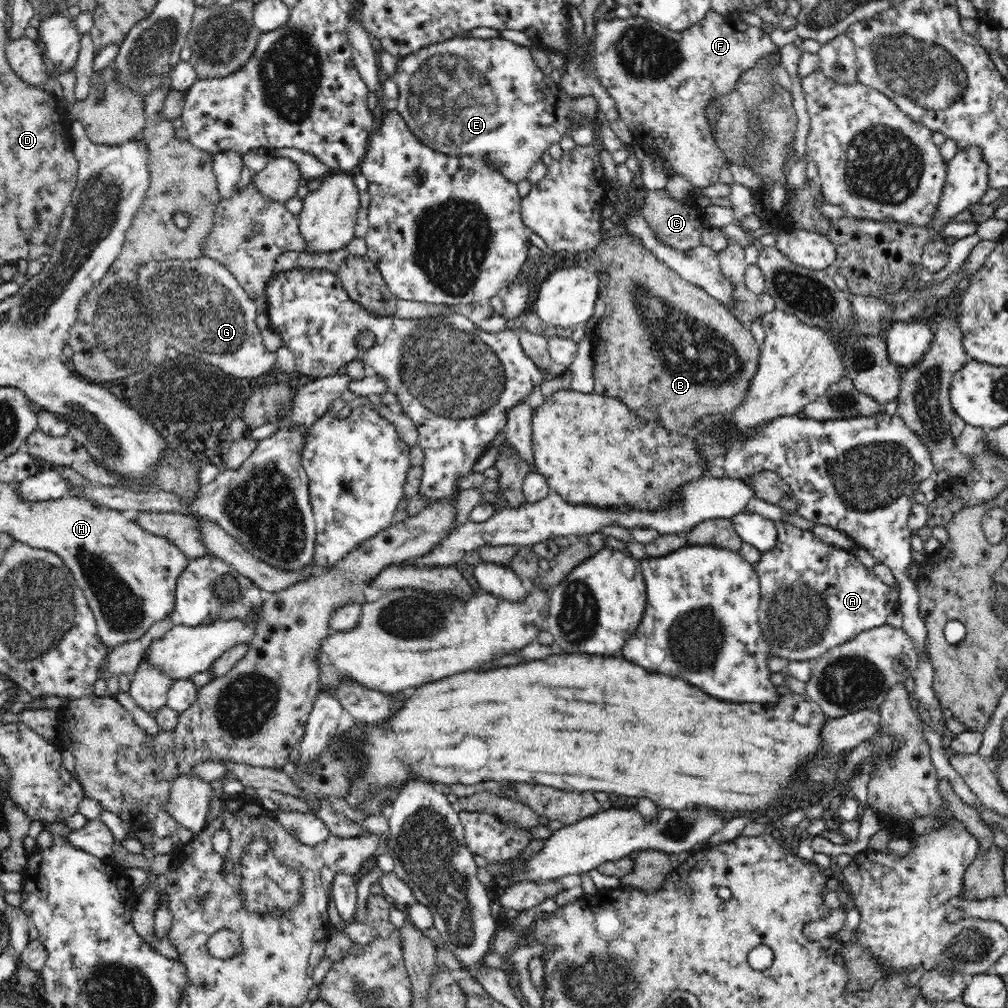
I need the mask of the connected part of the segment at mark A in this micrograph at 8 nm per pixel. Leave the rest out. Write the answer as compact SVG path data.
M777 520L775 521L777 528L777 543L772 547L771 551L764 551L761 554L760 560L755 563L755 571L759 576L760 585L760 606L759 606L759 618L760 627L762 627L764 633L764 639L766 643L770 645L772 654L782 658L787 658L789 661L812 661L821 657L827 650L844 644L848 640L856 638L861 632L870 630L886 624L888 616L897 612L901 606L899 601L899 585L895 584L894 587L886 585L871 569L863 566L858 560L858 557L851 552L851 550L836 548L826 543L820 542L820 539L816 538L816 535L808 530L802 530L788 522Z

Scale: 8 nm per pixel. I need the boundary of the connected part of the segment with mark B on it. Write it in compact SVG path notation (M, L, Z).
M626 233L607 241L600 242L591 256L586 256L585 266L597 272L608 274L606 304L608 306L603 321L596 328L595 339L599 342L595 348L596 362L594 362L594 388L593 392L598 395L623 401L630 411L640 420L659 420L663 428L668 432L689 435L694 433L694 424L700 418L721 417L732 413L740 404L744 404L746 391L752 378L758 372L758 358L760 358L760 346L756 338L750 333L748 327L742 324L728 307L712 298L703 288L694 286L690 281L684 280L674 269L671 269L665 262L658 260L648 248L644 248L639 242L639 238L634 238Z

